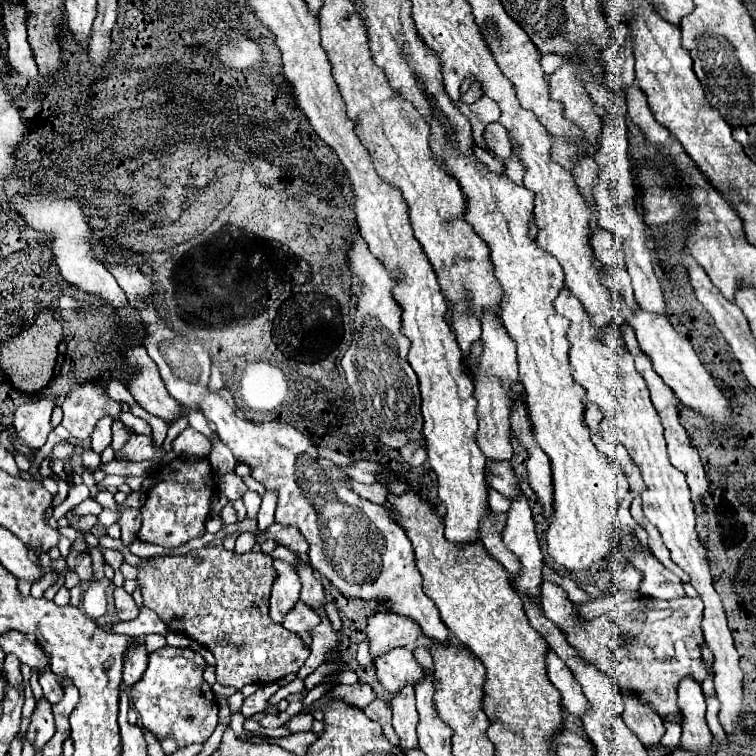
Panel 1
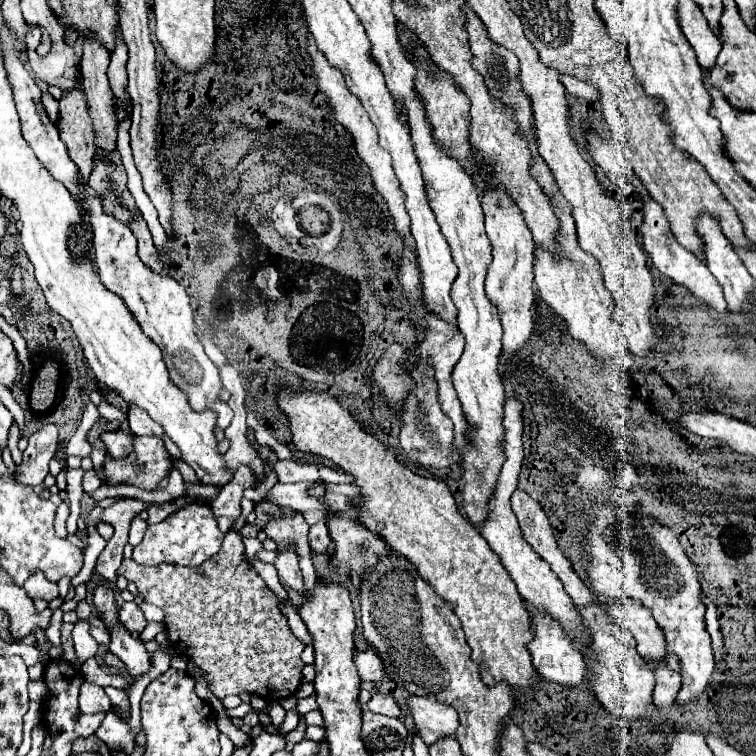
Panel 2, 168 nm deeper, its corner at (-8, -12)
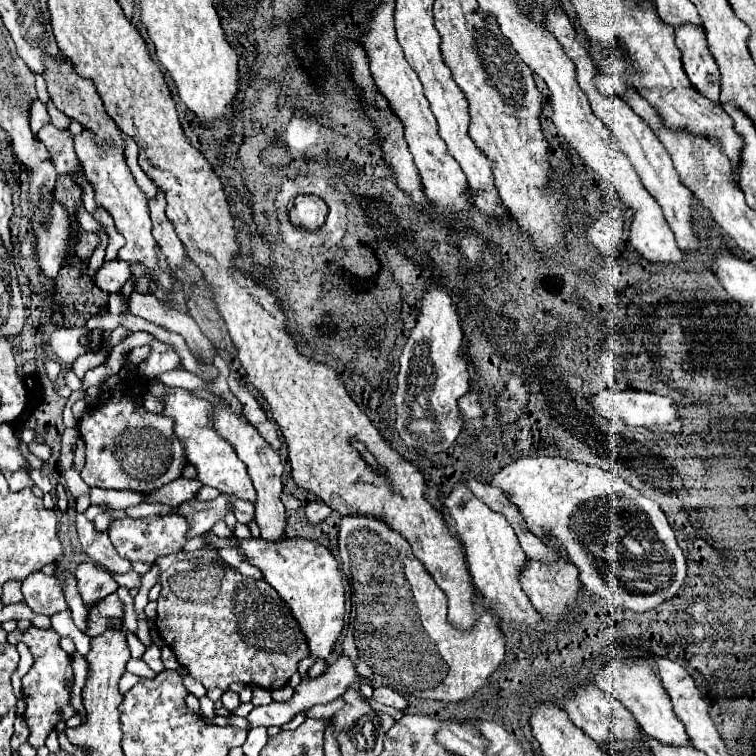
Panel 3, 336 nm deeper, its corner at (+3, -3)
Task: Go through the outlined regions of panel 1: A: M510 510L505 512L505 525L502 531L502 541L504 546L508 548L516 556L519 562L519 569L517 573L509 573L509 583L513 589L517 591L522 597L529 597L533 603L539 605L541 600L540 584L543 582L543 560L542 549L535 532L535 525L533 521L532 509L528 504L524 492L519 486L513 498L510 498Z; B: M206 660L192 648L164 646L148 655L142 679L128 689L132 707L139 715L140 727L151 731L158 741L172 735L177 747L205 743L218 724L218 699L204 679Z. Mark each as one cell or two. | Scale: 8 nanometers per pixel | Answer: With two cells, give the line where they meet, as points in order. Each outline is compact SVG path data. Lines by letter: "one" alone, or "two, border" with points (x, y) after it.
A: one
B: one

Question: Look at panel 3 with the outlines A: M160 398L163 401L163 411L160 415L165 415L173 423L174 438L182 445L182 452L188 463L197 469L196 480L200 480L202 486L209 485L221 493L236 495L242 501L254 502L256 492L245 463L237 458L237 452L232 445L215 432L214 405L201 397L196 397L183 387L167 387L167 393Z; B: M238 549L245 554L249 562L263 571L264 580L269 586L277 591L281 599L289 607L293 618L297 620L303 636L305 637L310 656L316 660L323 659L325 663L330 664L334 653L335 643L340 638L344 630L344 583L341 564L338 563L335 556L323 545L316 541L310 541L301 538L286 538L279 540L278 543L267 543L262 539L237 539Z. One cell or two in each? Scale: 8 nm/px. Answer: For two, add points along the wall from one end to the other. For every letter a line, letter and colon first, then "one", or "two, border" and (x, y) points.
A: one
B: one

